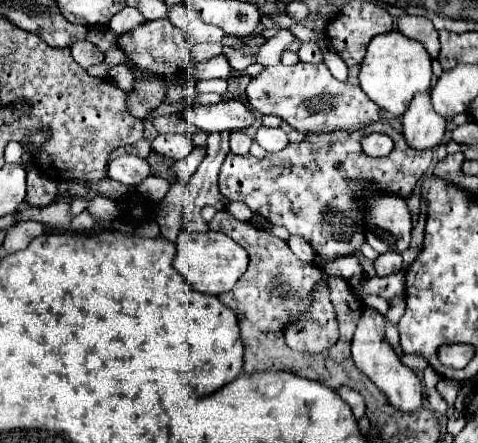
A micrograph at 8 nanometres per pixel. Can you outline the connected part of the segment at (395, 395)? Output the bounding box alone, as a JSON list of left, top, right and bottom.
[351,307,423,411]

